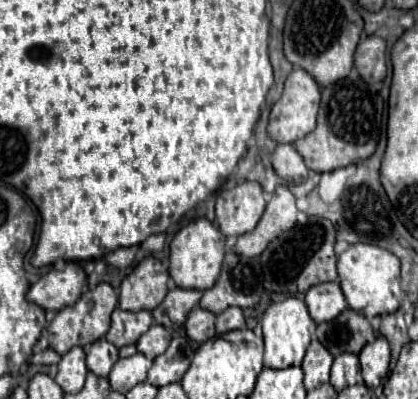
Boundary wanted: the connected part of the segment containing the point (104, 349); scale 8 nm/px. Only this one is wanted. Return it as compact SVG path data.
M99 339L91 345L87 353L87 369L99 377L107 377L117 359L119 359L117 347L107 339Z

